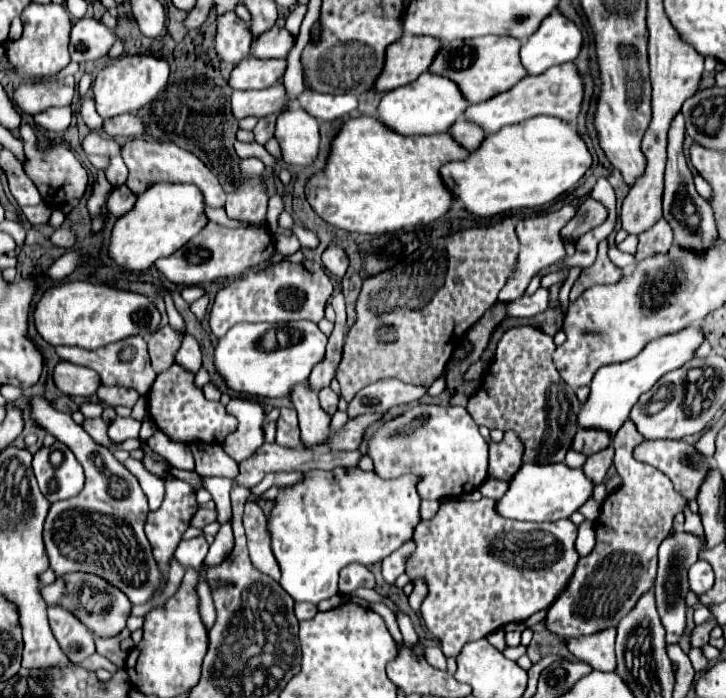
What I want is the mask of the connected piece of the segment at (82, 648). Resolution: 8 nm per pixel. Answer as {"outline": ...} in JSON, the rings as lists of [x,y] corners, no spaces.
{"outline":[[[49,605],[49,623],[53,629],[53,635],[57,637],[63,653],[71,661],[85,661],[89,655],[93,655],[93,641],[91,631],[65,607],[61,605]]]}

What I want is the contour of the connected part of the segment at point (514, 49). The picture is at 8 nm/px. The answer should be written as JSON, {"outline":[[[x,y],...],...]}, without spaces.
{"outline":[[[477,37],[477,39],[459,39],[445,43],[441,53],[437,53],[437,59],[433,61],[433,67],[429,67],[431,73],[455,79],[455,83],[465,91],[465,97],[471,103],[483,103],[503,91],[509,91],[515,87],[523,77],[527,77],[525,67],[519,59],[521,41],[513,37]]]}

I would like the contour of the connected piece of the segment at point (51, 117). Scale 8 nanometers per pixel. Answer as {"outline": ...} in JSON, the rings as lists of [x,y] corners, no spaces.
{"outline":[[[51,107],[35,115],[35,123],[49,131],[65,131],[71,123],[71,107]]]}

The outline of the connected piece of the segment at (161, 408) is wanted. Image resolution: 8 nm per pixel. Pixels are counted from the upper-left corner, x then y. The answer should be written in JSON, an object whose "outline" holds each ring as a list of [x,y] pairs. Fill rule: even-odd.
{"outline":[[[179,363],[159,373],[147,393],[147,411],[161,433],[181,443],[215,443],[223,445],[225,437],[237,429],[237,419],[225,411],[221,401],[207,401],[203,389],[195,385],[195,373]]]}

